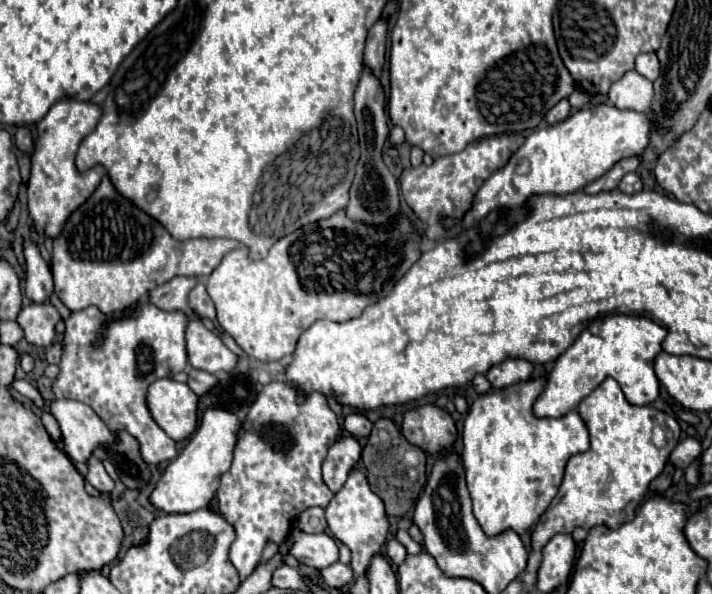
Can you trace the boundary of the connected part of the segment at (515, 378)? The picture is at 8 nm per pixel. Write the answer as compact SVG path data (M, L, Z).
M509 358L503 360L501 364L493 366L485 376L487 380L493 384L493 388L505 388L523 380L529 380L533 372L533 364L529 360L521 360L521 358Z

